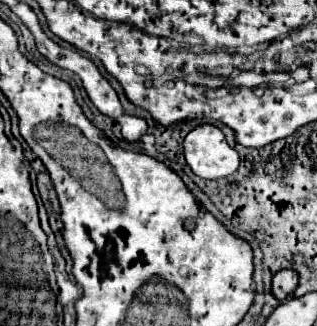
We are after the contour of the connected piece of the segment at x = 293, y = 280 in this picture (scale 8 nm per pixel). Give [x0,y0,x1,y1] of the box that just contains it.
[271,270,299,300]

